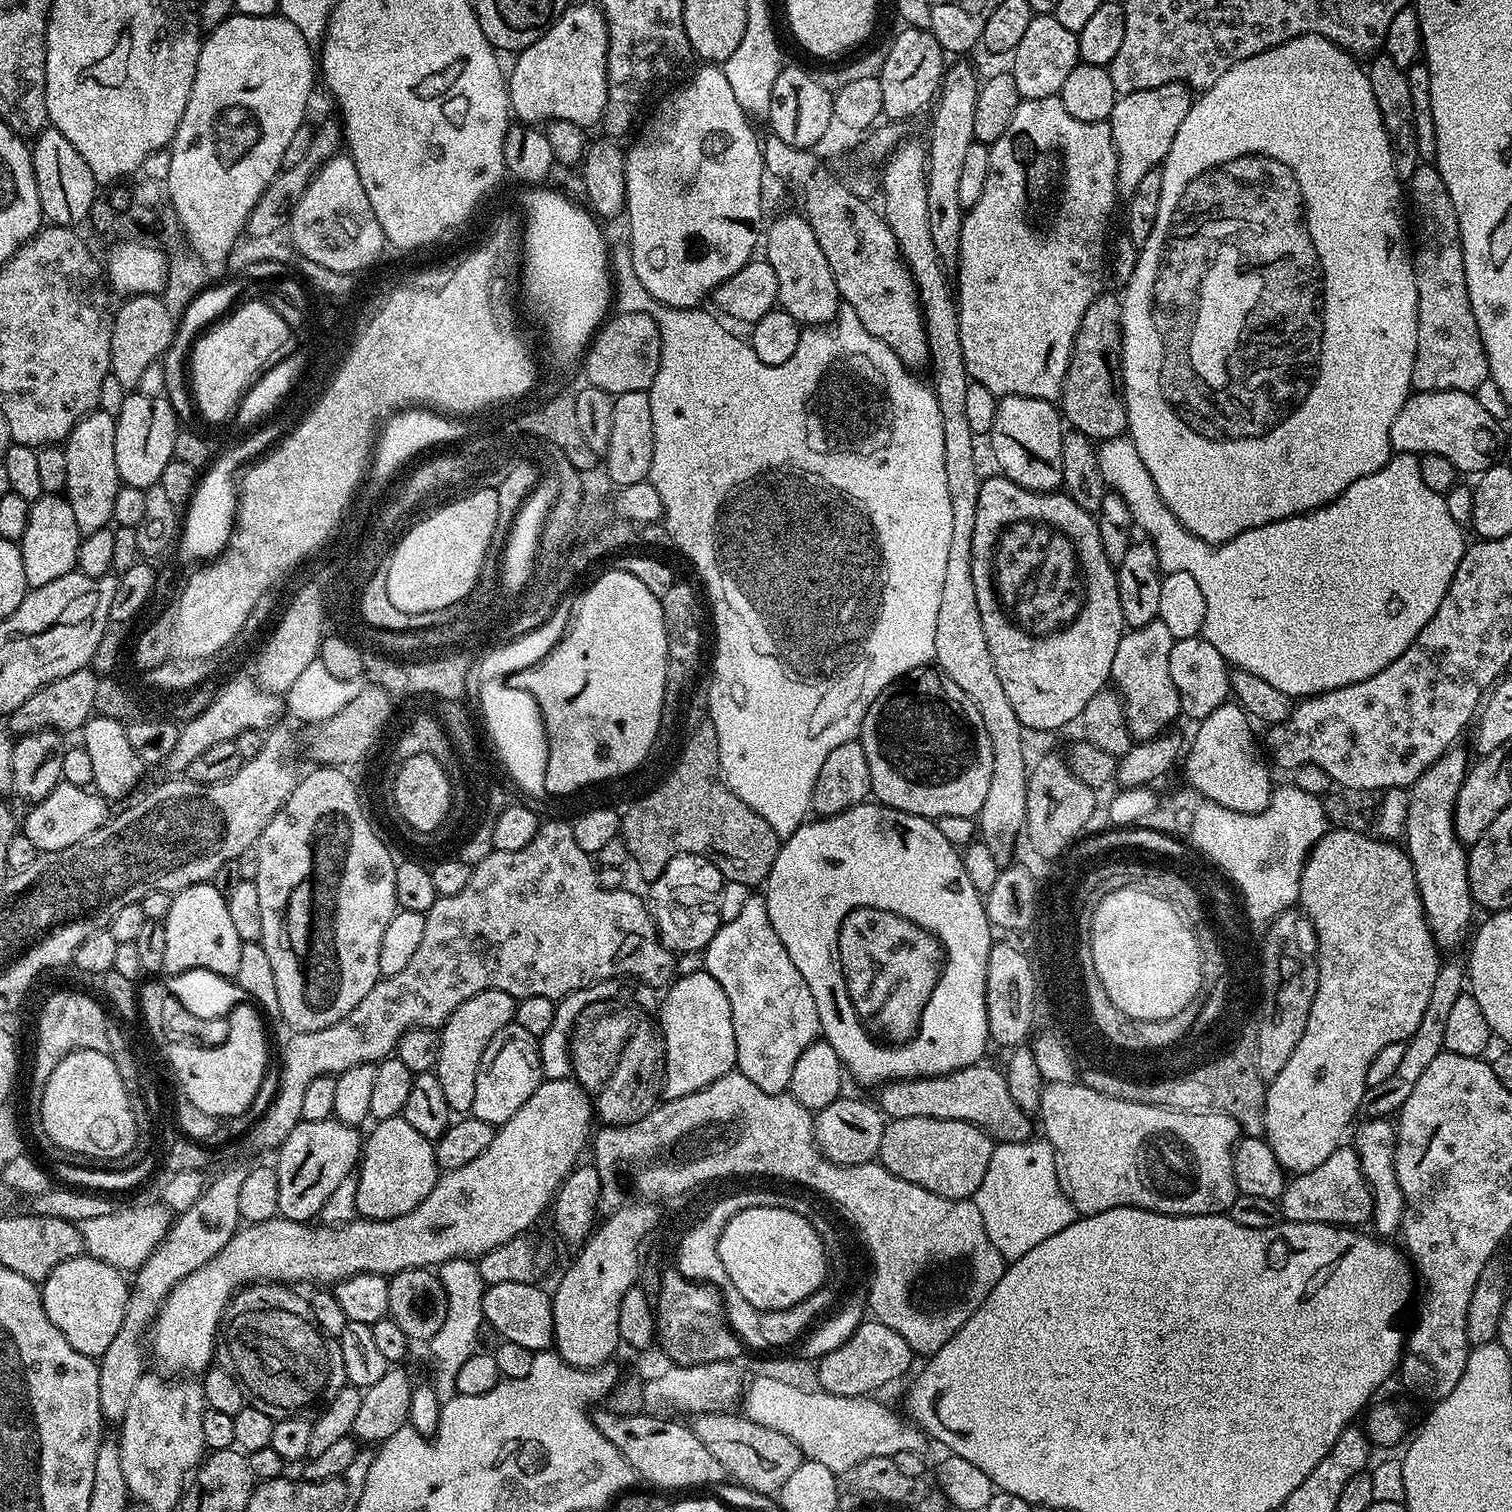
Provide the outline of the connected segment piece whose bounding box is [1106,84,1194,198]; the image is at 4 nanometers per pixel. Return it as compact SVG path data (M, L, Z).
M1167 84L1150 90L1126 92L1117 99L1112 115L1106 122L1112 131L1112 141L1116 144L1116 187L1121 197L1131 196L1134 186L1138 186L1149 170L1163 165L1174 142L1174 134L1178 134L1178 126L1182 126L1182 118L1186 118L1193 103L1193 93L1186 84Z

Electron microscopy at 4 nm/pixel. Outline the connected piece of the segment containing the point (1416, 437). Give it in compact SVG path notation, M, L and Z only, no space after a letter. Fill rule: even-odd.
M1458 390L1441 392L1413 391L1405 404L1400 405L1398 418L1390 426L1390 442L1393 453L1433 452L1450 458L1457 473L1485 472L1497 463L1500 452L1501 421L1486 414L1484 404L1473 393Z

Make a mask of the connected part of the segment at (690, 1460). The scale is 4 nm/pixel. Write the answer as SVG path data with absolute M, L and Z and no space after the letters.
M603 1410L591 1413L592 1424L618 1449L631 1466L633 1473L660 1488L692 1488L695 1484L719 1485L725 1479L723 1466L702 1446L695 1431L676 1420L663 1420L660 1414L619 1416L617 1412Z

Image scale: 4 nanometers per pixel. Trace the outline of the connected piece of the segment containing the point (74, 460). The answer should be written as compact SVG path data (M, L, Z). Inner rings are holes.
M93 410L74 426L63 445L66 454L66 486L64 492L74 510L78 530L82 534L102 530L113 523L115 499L118 498L122 481L114 462L114 434L116 418L99 410Z

